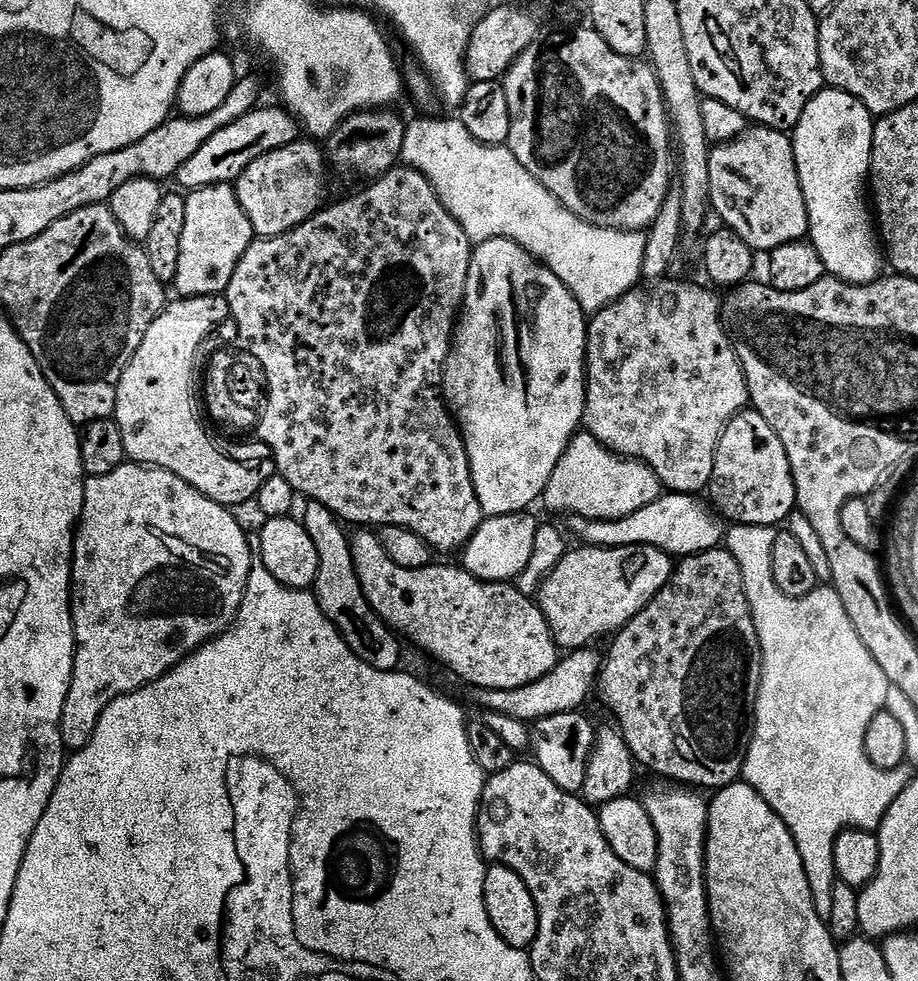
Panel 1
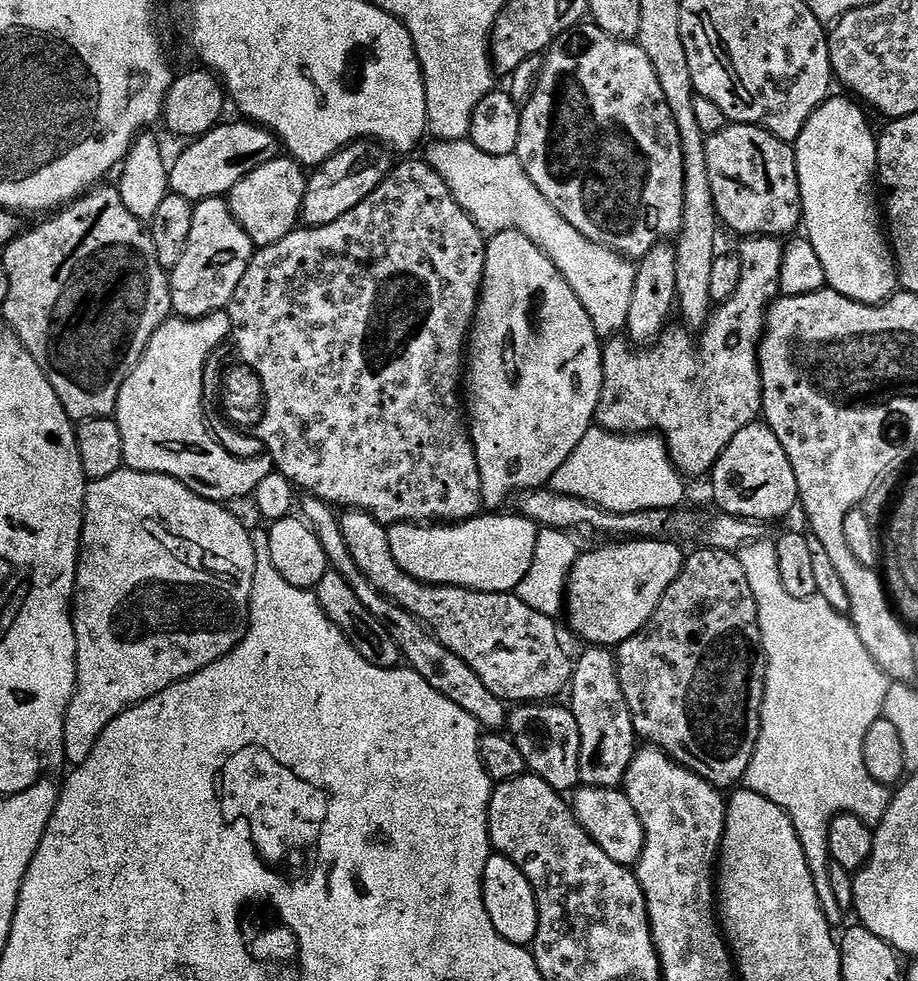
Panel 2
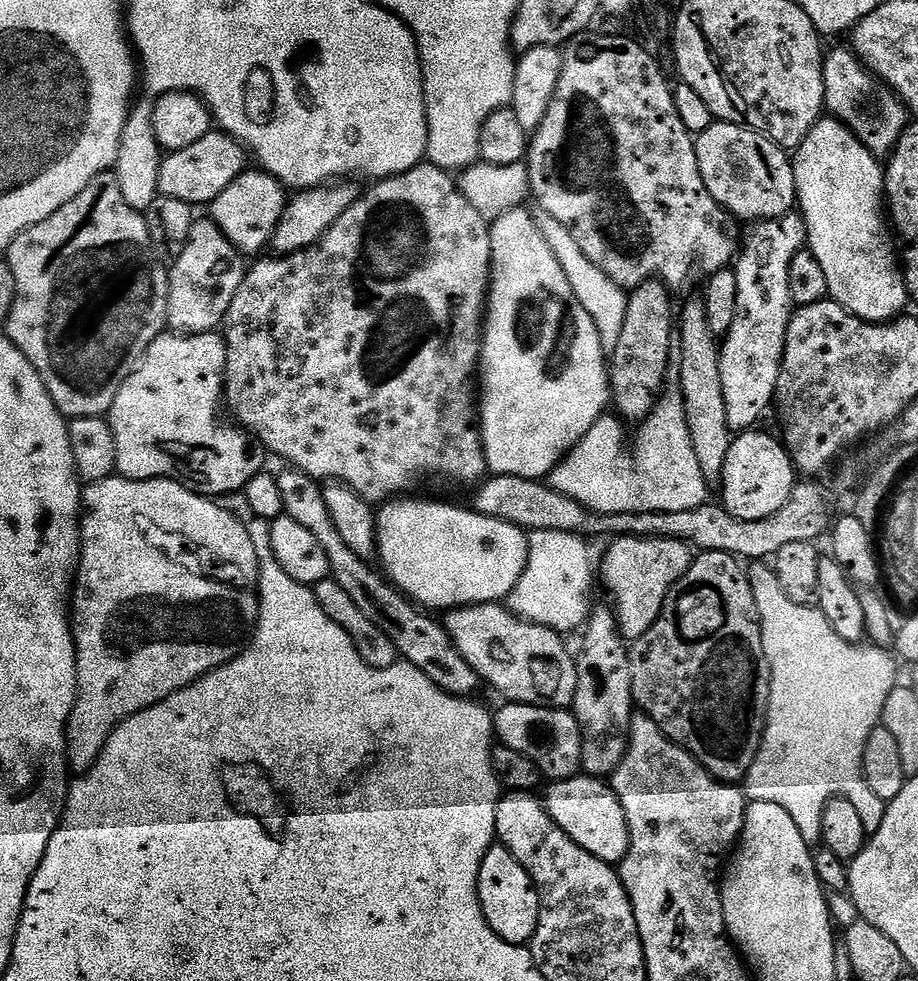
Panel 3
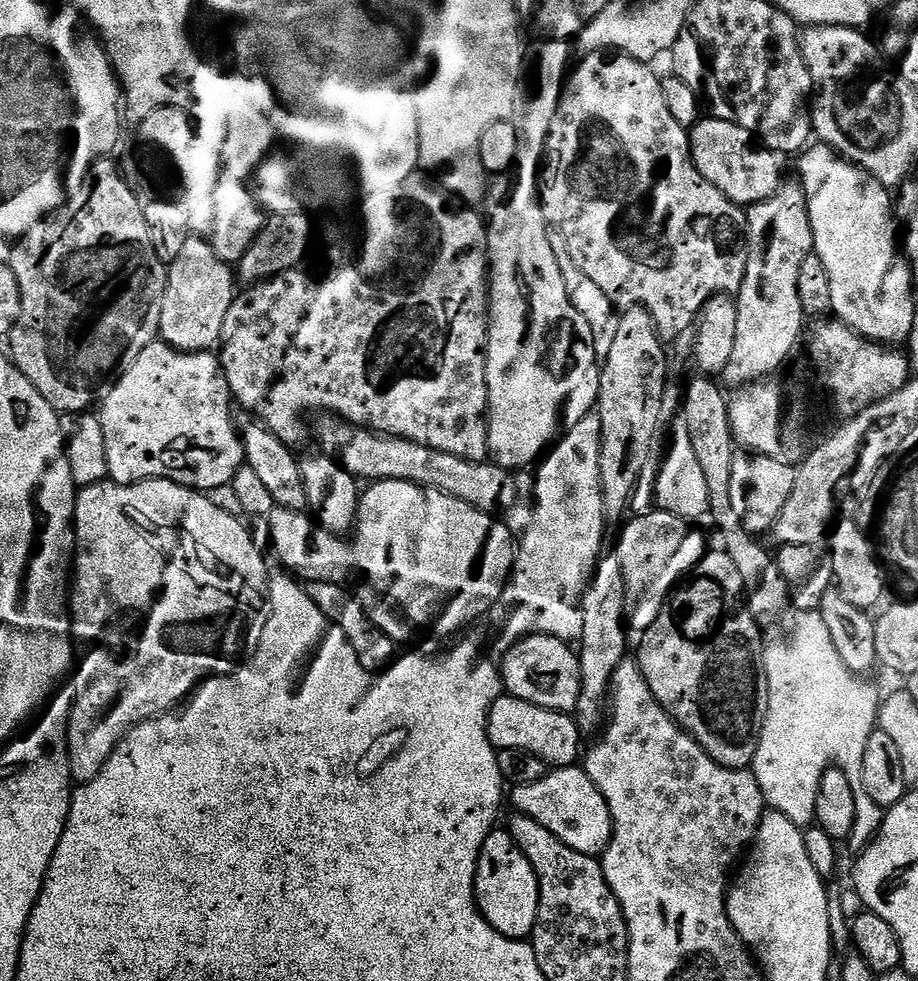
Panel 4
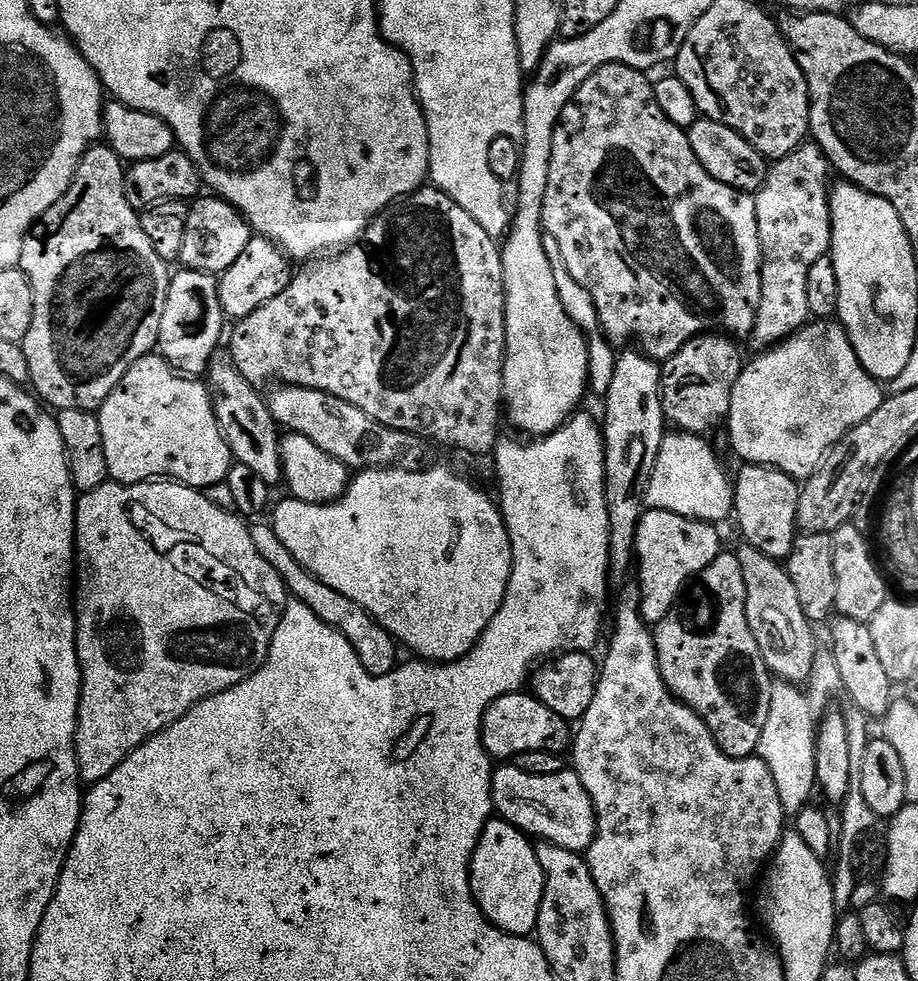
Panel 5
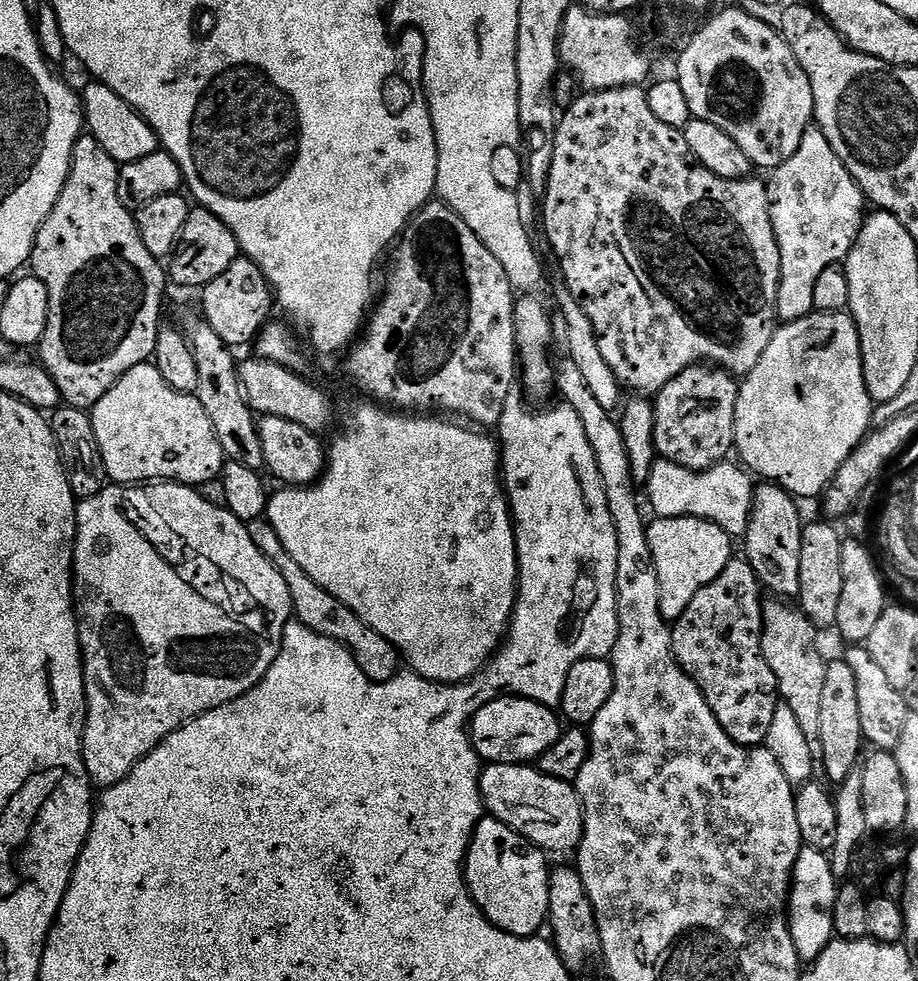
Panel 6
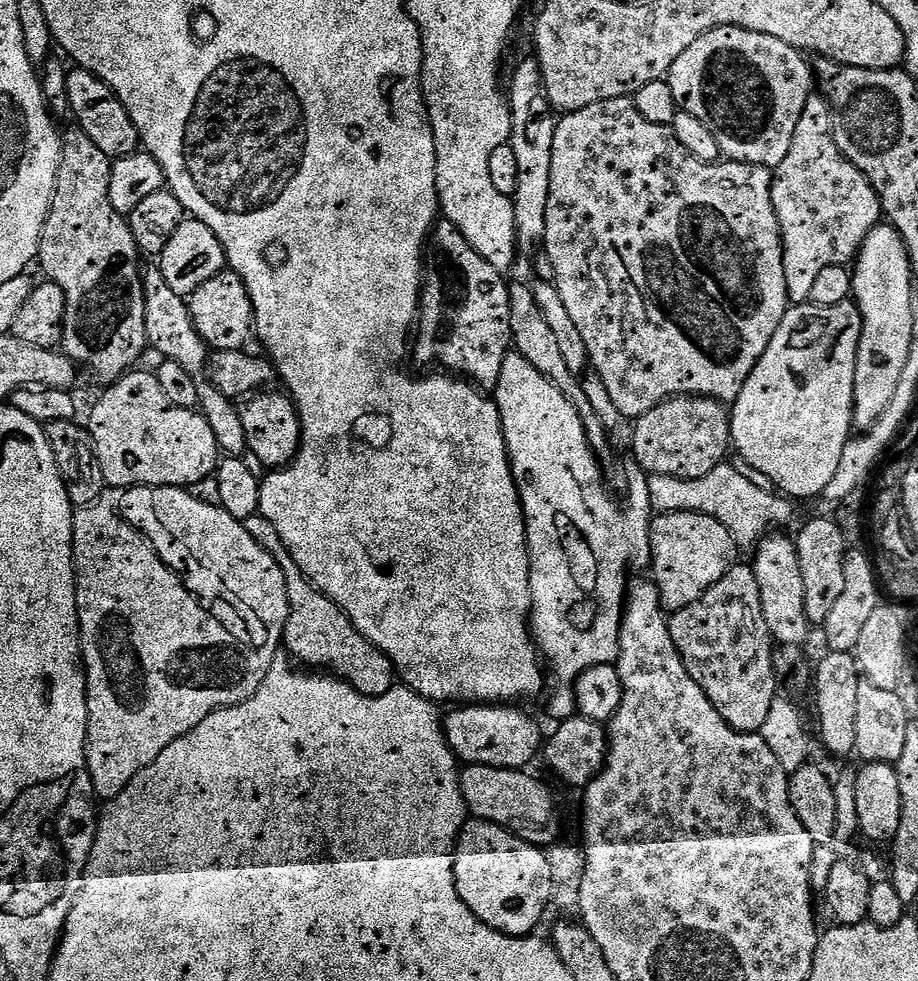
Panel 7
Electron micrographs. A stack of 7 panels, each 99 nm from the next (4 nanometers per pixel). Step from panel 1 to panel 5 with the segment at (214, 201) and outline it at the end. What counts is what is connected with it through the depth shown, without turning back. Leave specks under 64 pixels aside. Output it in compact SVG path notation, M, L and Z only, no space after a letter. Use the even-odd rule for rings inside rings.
M180 270L168 281L166 306L158 330L158 352L179 375L200 378L218 351L216 343L224 332L226 317L220 306L220 290L215 275L207 272Z

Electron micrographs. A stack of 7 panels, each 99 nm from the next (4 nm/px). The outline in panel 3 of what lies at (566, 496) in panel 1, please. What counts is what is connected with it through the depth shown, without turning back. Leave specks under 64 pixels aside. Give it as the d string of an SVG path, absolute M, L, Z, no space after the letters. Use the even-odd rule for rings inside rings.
M679 383L670 384L663 389L647 419L637 427L640 429L632 440L632 453L624 449L625 425L616 424L615 415L605 414L552 472L552 488L586 505L592 512L606 514L673 512L698 508L705 503L710 485L702 478L698 458L694 458L682 390Z

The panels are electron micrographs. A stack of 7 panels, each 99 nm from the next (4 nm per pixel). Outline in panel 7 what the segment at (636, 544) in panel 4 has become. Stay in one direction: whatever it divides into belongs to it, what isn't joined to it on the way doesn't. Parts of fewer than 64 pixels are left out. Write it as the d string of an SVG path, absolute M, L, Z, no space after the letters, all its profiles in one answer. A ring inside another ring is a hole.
M701 512L659 513L651 521L646 540L652 543L651 575L660 591L661 605L669 613L694 603L711 584L722 579L733 563L732 555L738 552L738 545L726 526Z

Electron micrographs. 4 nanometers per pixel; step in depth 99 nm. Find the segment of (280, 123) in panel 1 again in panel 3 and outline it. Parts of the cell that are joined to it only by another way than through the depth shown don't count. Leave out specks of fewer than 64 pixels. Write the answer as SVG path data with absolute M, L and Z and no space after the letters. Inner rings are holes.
M213 130L206 134L194 146L186 146L186 150L169 152L161 159L158 174L159 195L178 198L193 206L211 205L212 201L234 182L246 170L244 164L246 149L234 137L223 130Z

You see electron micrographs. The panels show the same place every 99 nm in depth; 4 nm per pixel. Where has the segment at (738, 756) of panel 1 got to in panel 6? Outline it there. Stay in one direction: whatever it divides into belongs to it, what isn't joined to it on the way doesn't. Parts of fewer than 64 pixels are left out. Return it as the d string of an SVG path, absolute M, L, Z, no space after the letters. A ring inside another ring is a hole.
M733 558L729 560L728 565L722 570L722 574L714 582L710 582L702 590L698 590L698 594L694 594L683 605L680 617L676 620L676 625L671 625L670 631L672 634L672 655L675 656L677 664L683 668L685 675L689 677L700 688L700 693L704 696L704 700L708 704L713 715L716 716L716 721L720 723L722 730L726 732L731 740L735 740L738 744L745 746L751 745L752 740L756 736L756 727L764 720L764 711L768 708L768 695L774 692L777 687L776 676L768 669L768 664L764 660L764 654L762 651L762 599L760 600L761 589L758 587L758 581L756 575L752 573L752 567L748 565L747 559Z

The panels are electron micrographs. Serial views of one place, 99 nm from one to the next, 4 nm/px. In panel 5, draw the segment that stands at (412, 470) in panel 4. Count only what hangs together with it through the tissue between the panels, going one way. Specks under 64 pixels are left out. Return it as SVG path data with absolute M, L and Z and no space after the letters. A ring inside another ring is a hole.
M276 386L269 392L272 393L266 396L268 409L281 429L310 438L314 446L338 458L338 462L342 462L349 470L416 466L421 463L419 460L424 456L426 444L419 436L387 428L342 398L322 390L291 386Z

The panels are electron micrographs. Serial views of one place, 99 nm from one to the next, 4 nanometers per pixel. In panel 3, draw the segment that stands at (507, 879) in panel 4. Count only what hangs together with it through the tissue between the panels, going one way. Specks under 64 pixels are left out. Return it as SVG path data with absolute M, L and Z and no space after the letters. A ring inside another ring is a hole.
M493 846L482 862L482 870L478 874L478 898L480 909L494 934L511 944L527 945L532 939L540 917L540 899L536 893L530 874L503 846Z

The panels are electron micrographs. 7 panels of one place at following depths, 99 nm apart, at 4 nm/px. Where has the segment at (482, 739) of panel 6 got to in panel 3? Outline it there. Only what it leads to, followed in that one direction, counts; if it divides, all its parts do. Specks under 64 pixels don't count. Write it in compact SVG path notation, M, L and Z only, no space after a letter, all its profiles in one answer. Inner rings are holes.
M504 702L501 705L501 708L495 709L494 712L494 736L499 743L510 746L510 750L518 750L522 754L526 754L526 758L530 758L530 762L537 764L541 773L549 781L569 780L571 776L577 775L581 771L582 734L580 733L580 723L576 721L571 711L563 708L540 708L536 704Z

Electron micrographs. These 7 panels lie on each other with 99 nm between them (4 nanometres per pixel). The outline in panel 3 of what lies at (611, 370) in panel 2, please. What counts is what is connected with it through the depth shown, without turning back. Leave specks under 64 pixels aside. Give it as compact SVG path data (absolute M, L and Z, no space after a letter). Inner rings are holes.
M799 214L762 220L753 223L751 228L752 233L746 236L746 251L734 264L738 278L738 314L720 344L726 422L736 434L755 429L764 411L773 407L786 334L794 311L790 298L790 262L794 262L794 254L805 251L808 242L808 227Z

